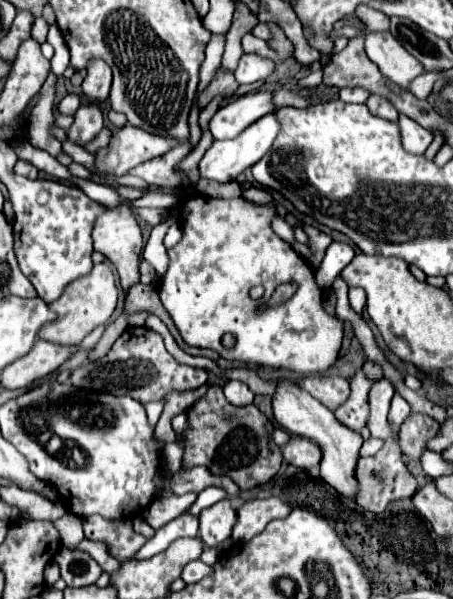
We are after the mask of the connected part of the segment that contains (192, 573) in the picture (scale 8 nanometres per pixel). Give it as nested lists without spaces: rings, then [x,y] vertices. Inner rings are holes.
[[[200,559],[188,563],[188,565],[184,567],[184,571],[182,571],[182,579],[184,579],[184,583],[198,583],[198,581],[202,581],[202,571],[208,575],[208,573],[212,573],[214,569],[212,569],[210,565],[202,563]]]

